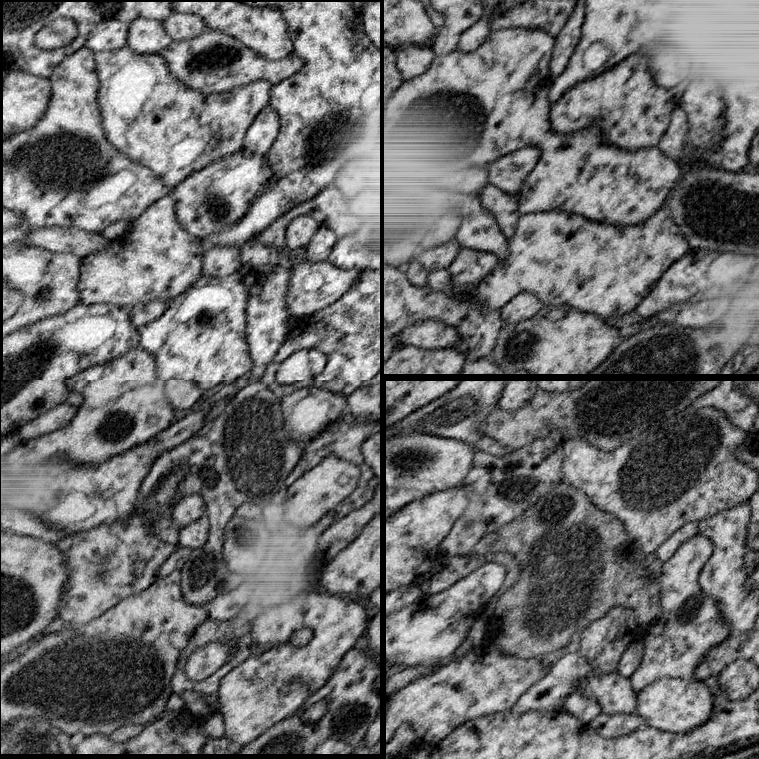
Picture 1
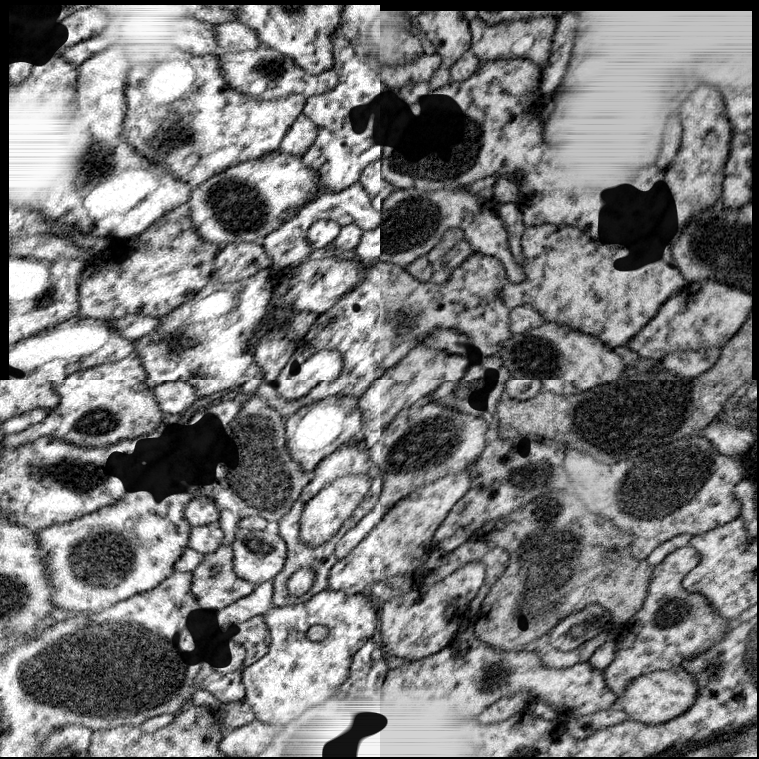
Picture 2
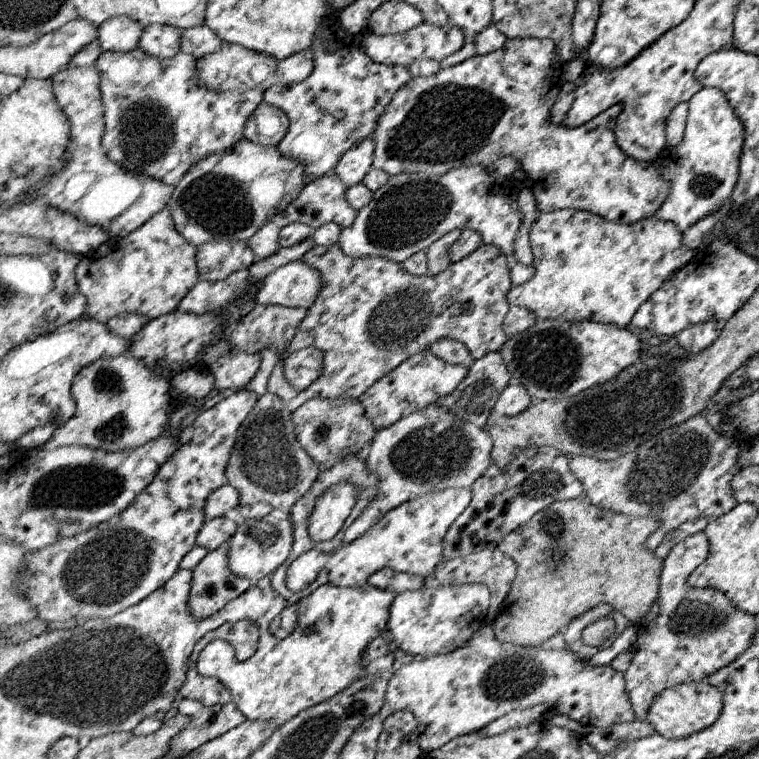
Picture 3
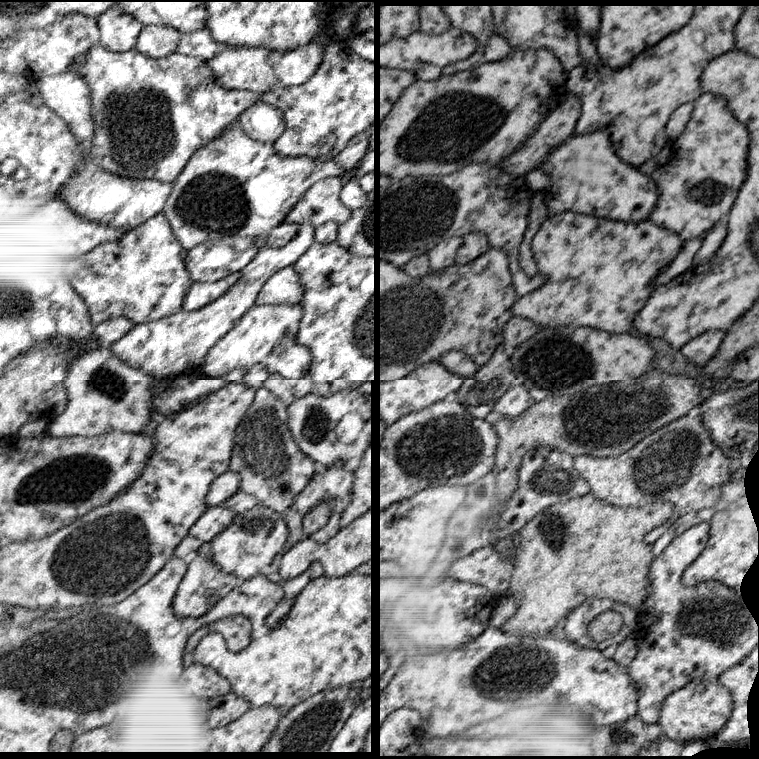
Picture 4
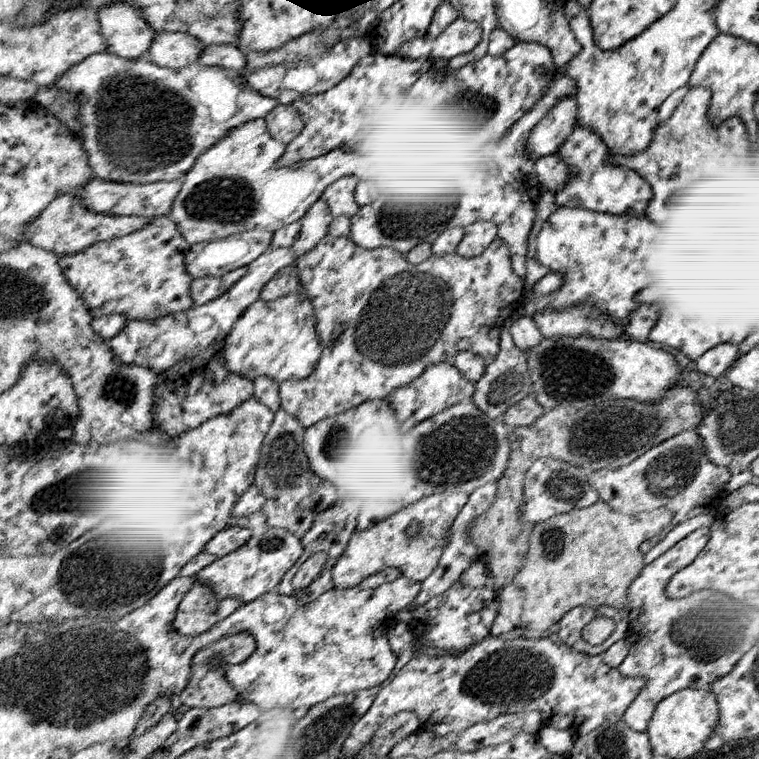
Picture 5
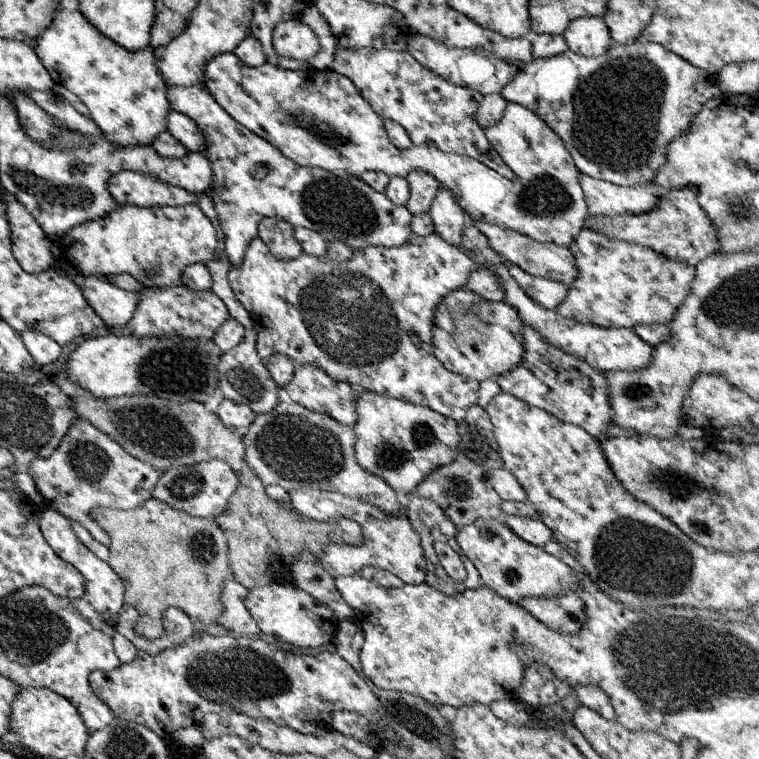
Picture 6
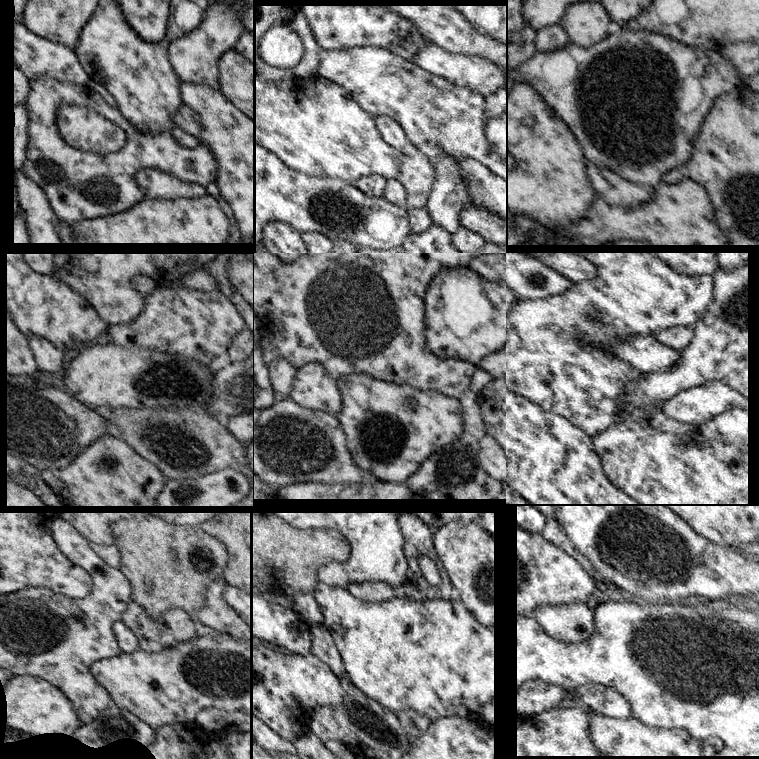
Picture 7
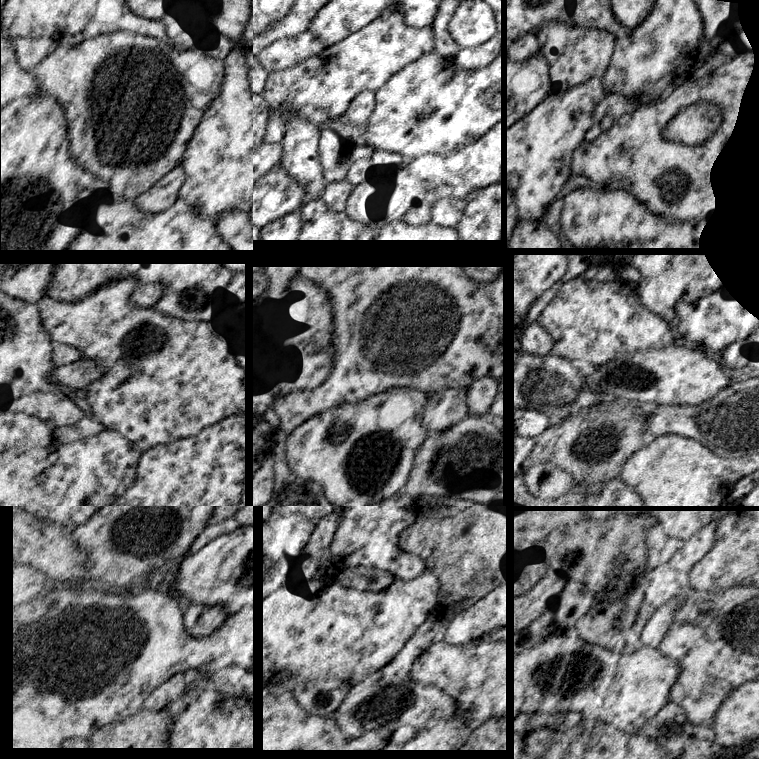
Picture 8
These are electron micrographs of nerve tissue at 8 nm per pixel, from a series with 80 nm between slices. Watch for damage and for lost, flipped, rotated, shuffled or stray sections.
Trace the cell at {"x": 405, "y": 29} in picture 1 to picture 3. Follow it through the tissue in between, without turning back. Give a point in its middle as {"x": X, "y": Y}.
{"x": 393, "y": 18}

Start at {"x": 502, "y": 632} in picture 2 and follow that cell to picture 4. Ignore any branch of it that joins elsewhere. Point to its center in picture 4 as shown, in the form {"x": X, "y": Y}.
{"x": 580, "y": 550}

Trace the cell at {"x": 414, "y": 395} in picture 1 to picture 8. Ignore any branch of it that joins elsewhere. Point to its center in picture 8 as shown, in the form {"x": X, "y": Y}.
{"x": 446, "y": 410}

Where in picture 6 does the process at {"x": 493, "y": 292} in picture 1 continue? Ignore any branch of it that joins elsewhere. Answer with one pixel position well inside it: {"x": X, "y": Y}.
{"x": 153, "y": 245}

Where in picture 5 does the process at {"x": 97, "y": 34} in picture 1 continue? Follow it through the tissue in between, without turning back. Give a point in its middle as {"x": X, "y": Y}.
{"x": 129, "y": 32}

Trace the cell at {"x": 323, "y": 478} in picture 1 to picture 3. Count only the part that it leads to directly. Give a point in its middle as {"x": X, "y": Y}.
{"x": 336, "y": 505}

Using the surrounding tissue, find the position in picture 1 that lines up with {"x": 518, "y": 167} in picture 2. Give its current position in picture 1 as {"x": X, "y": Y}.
{"x": 526, "y": 149}

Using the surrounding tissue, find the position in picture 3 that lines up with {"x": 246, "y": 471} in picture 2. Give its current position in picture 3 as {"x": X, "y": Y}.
{"x": 259, "y": 457}

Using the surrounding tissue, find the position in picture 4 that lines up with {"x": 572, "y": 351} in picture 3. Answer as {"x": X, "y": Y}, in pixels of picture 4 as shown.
{"x": 572, "y": 356}

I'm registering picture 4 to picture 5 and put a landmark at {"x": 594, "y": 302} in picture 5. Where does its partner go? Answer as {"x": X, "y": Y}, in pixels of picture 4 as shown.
{"x": 591, "y": 299}

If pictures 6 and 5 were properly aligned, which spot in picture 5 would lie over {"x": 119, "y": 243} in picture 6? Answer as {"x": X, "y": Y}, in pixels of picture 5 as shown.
{"x": 641, "y": 252}

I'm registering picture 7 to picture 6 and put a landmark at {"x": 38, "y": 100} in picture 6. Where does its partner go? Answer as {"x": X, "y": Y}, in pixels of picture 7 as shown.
{"x": 71, "y": 97}

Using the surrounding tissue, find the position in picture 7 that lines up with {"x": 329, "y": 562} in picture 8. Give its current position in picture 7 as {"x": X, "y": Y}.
{"x": 411, "y": 577}

